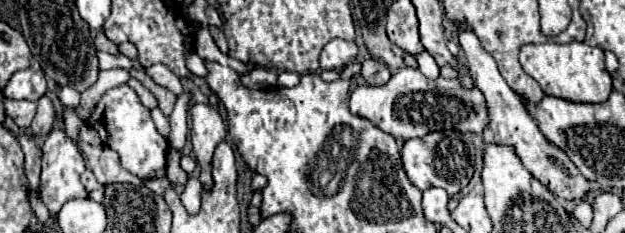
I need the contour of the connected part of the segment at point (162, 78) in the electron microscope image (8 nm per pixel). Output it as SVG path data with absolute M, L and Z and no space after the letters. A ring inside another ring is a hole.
M153 65L153 67L145 69L145 73L147 73L147 75L149 75L157 85L169 89L169 91L175 93L177 97L183 93L183 85L181 85L179 77L173 75L169 69L165 69L165 65Z

